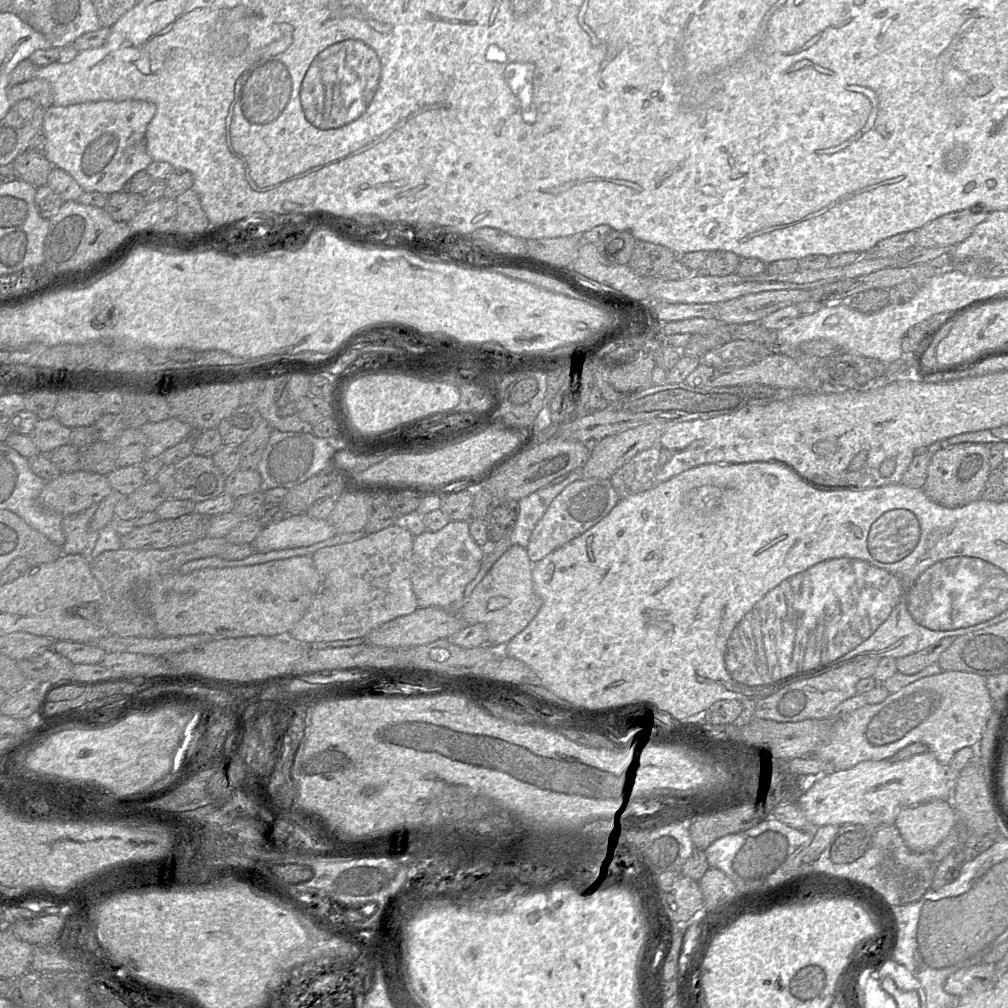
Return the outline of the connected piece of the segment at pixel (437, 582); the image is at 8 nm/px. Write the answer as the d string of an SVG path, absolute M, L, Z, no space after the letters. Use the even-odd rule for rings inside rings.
M451 520L442 529L431 532L425 530L414 537L412 553L412 589L419 608L438 607L450 613L460 614L464 605L464 590L477 575L485 556L485 548L480 547L469 533L469 521Z

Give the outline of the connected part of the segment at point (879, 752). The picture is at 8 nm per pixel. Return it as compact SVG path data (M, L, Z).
M942 671L919 679L879 704L865 706L833 722L830 736L813 753L832 763L836 770L846 770L864 761L878 761L892 757L904 747L920 742L928 747L943 765L949 765L954 755L965 747L976 747L994 712L994 701L986 686L986 677L961 671Z

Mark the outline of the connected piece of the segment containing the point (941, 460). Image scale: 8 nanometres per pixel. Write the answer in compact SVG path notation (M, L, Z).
M986 444L952 445L930 456L927 478L922 490L930 500L943 507L964 506L980 498L990 472Z

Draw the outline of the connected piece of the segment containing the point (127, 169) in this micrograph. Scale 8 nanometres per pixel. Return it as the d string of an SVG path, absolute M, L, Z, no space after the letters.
M145 100L52 105L44 114L43 153L54 167L70 174L84 192L110 195L125 190L126 183L153 161L146 148L146 131L155 113L155 104Z

